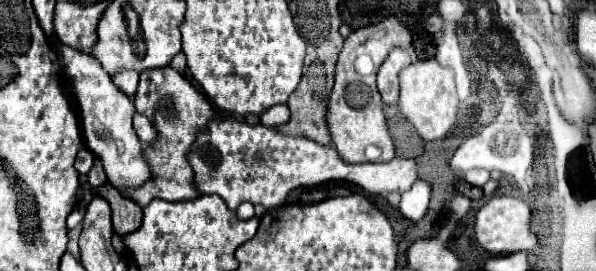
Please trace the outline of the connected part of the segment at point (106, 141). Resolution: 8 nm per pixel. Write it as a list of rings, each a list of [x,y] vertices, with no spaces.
[[[59,44],[57,52],[63,72],[73,80],[73,88],[81,108],[81,128],[85,144],[101,160],[109,184],[117,190],[135,190],[143,186],[147,180],[153,178],[153,174],[147,160],[143,158],[143,146],[133,128],[133,100],[111,82],[95,56],[73,50],[65,44]]]

